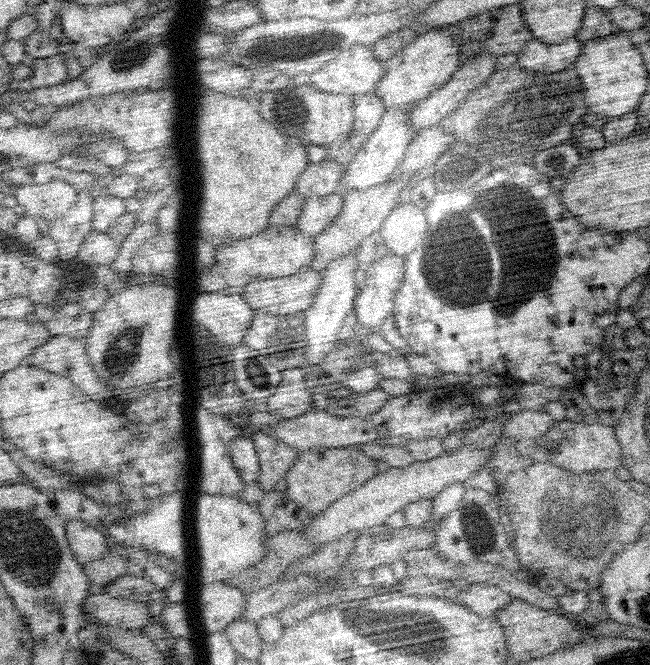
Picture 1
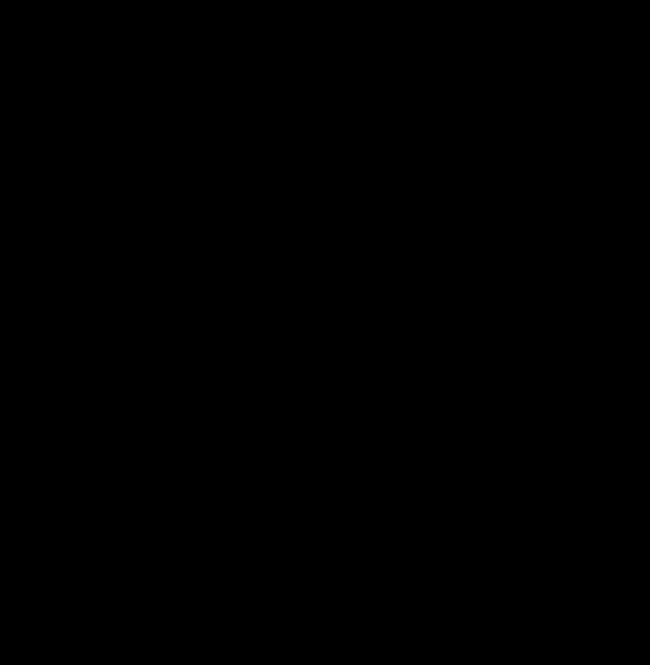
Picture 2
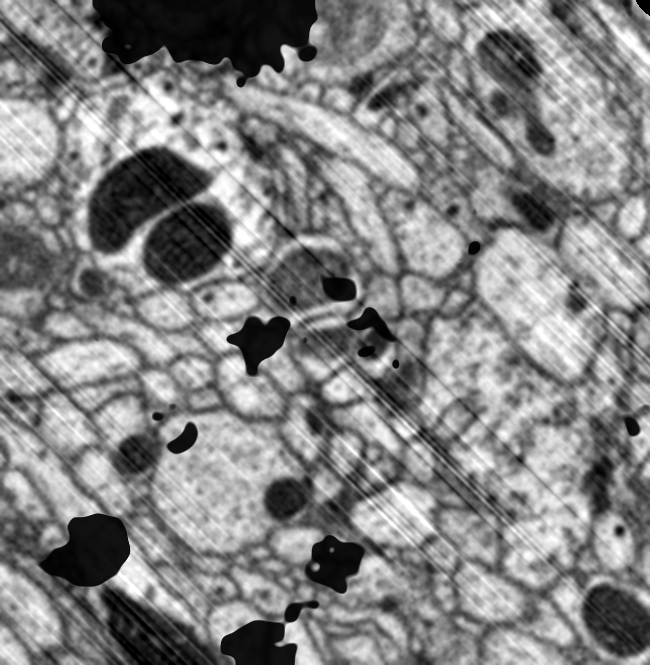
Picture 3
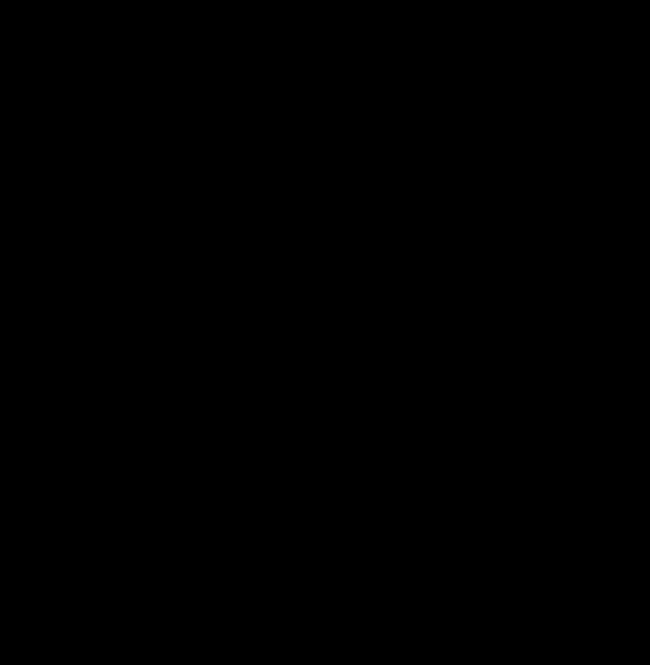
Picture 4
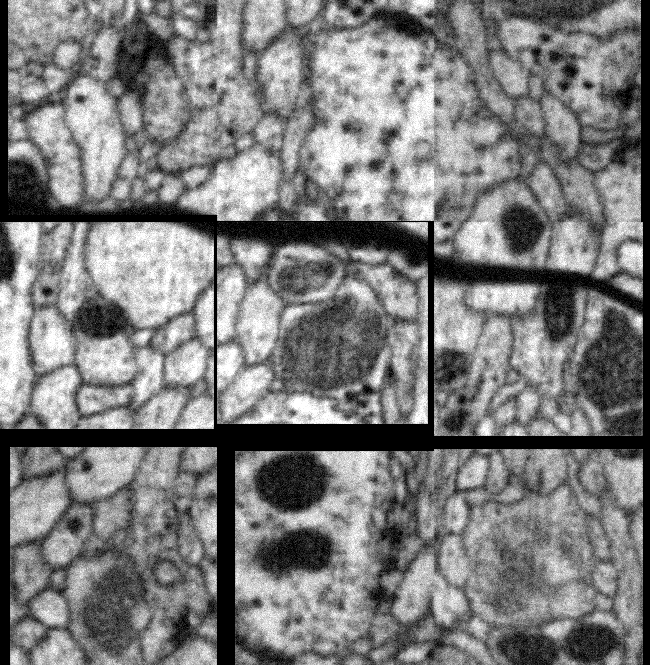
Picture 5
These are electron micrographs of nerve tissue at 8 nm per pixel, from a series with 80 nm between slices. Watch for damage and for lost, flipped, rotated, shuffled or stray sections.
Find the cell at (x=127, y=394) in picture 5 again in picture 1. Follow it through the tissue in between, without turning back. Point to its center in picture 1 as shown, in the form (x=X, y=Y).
(x=369, y=114)

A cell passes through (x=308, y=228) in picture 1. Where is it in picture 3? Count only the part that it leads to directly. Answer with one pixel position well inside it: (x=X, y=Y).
(x=192, y=372)

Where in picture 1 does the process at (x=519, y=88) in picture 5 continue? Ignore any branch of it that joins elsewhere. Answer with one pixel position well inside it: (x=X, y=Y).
(x=87, y=542)

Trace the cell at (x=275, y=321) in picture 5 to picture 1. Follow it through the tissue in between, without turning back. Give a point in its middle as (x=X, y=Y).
(x=282, y=296)

